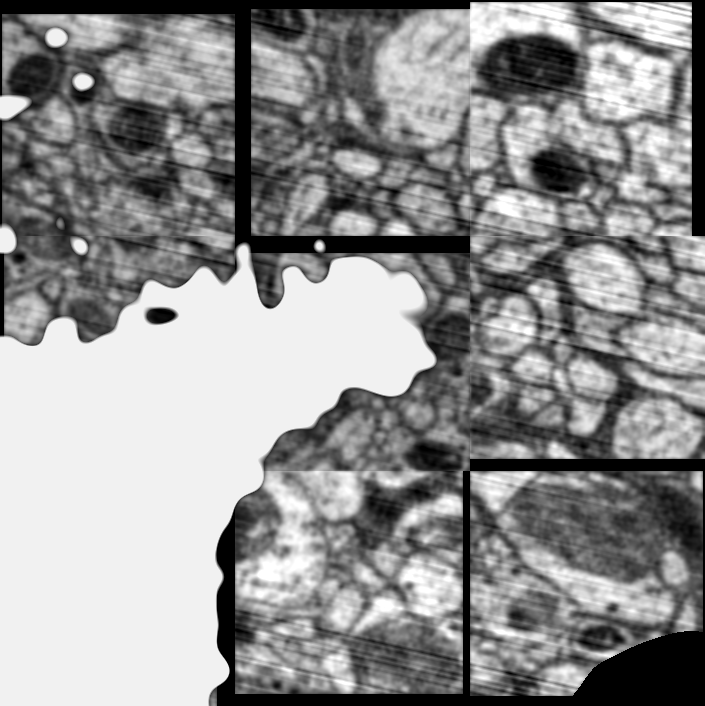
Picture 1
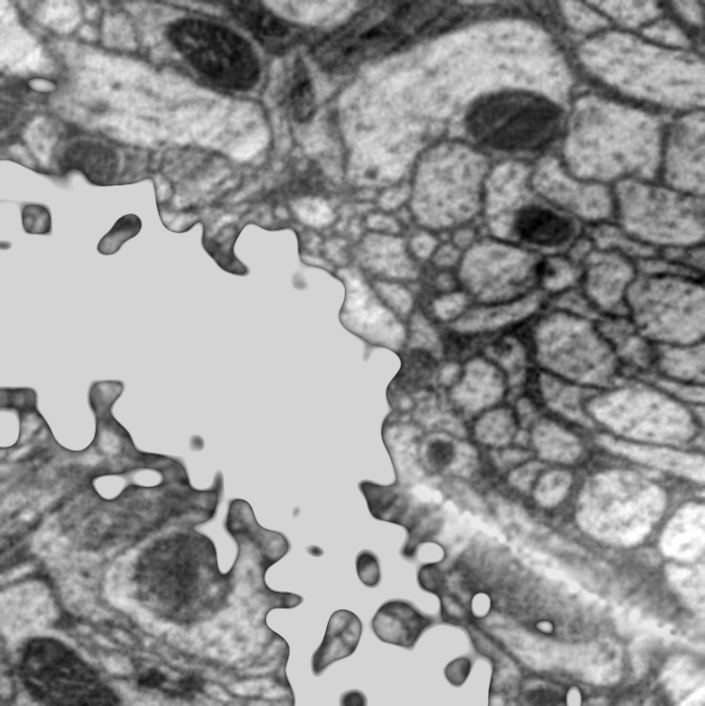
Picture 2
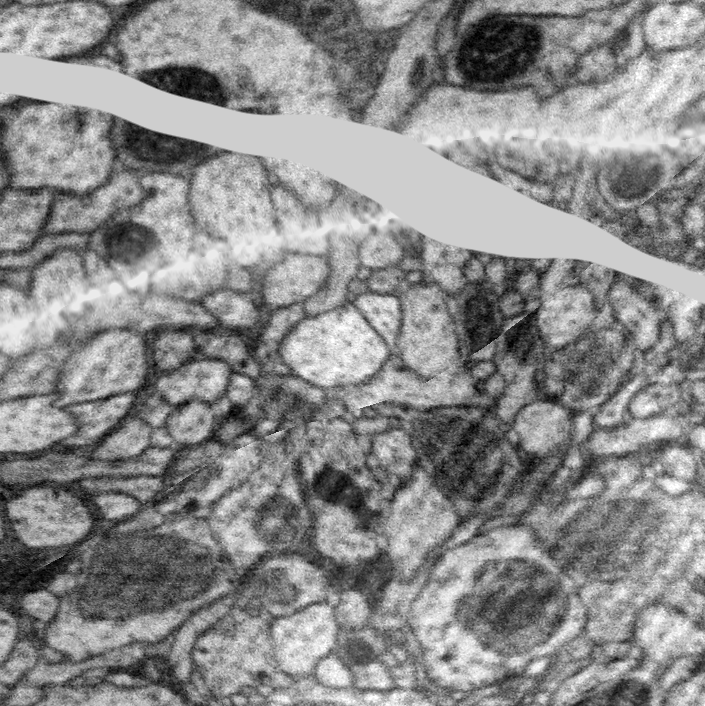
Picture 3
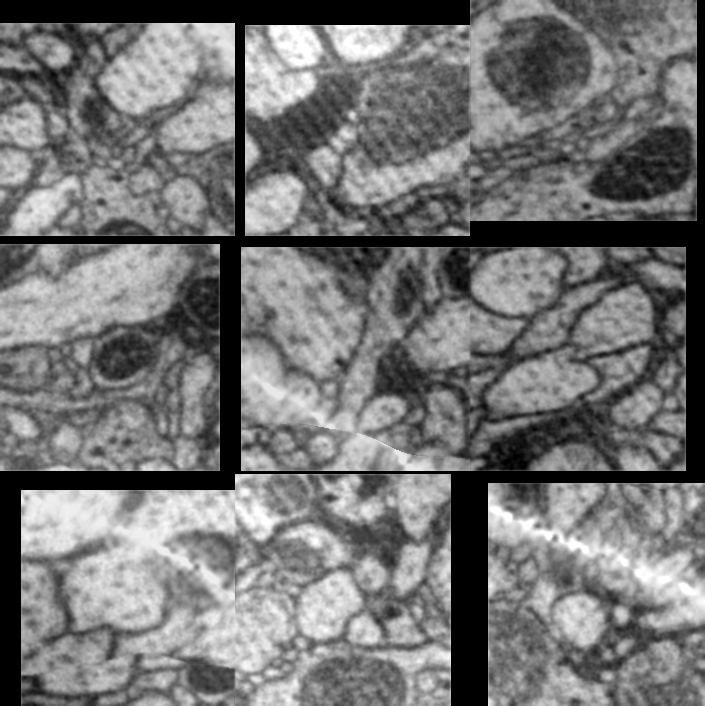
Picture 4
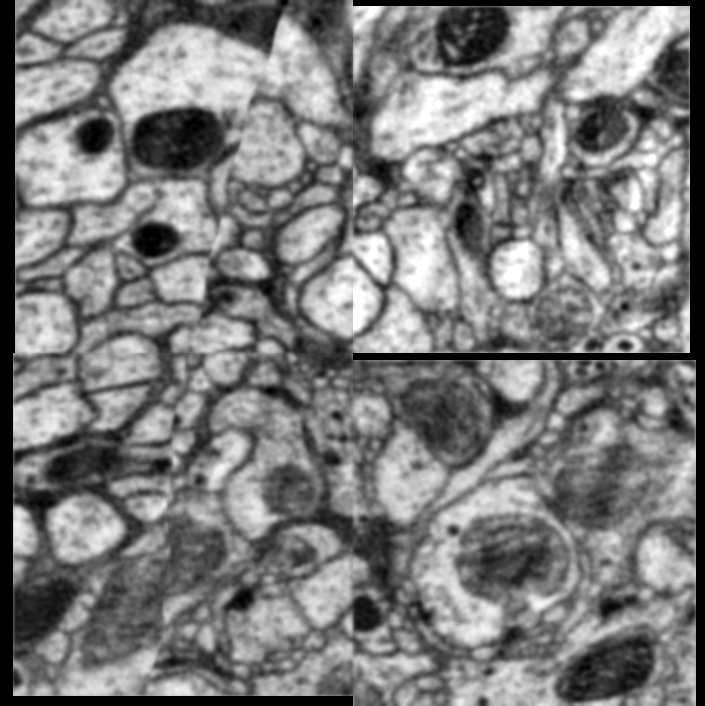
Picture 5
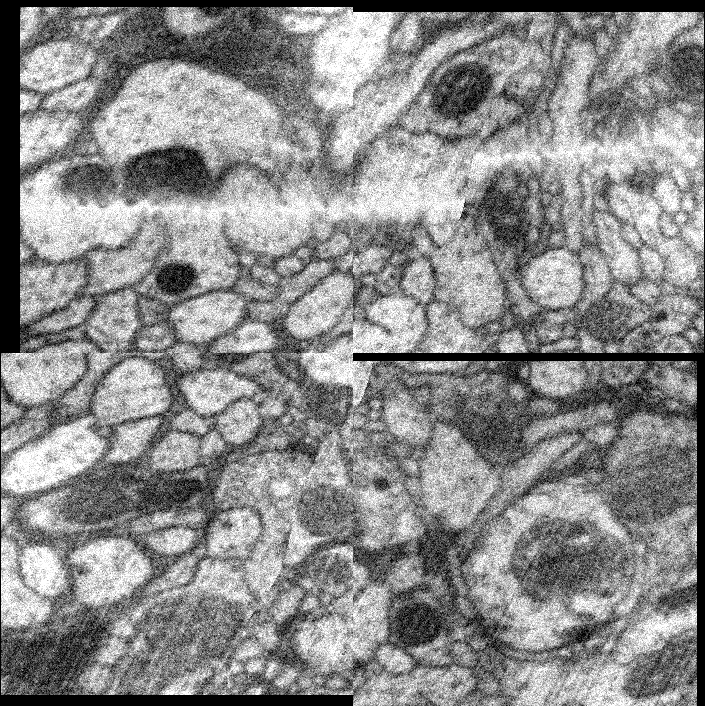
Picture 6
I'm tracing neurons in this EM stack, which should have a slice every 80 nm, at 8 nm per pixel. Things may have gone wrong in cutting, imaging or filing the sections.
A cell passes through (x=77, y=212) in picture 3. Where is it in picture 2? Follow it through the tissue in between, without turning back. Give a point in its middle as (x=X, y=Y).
(x=592, y=201)

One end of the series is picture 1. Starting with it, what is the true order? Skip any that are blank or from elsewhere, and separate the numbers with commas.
1, 2, 4, 3, 5, 6

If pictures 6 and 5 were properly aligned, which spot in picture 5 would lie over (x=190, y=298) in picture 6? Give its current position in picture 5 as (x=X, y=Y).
(x=163, y=258)

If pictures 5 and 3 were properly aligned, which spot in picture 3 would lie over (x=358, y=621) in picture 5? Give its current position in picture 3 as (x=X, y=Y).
(x=351, y=651)

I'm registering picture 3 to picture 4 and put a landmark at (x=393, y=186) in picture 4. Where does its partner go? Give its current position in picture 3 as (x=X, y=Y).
(x=110, y=639)

